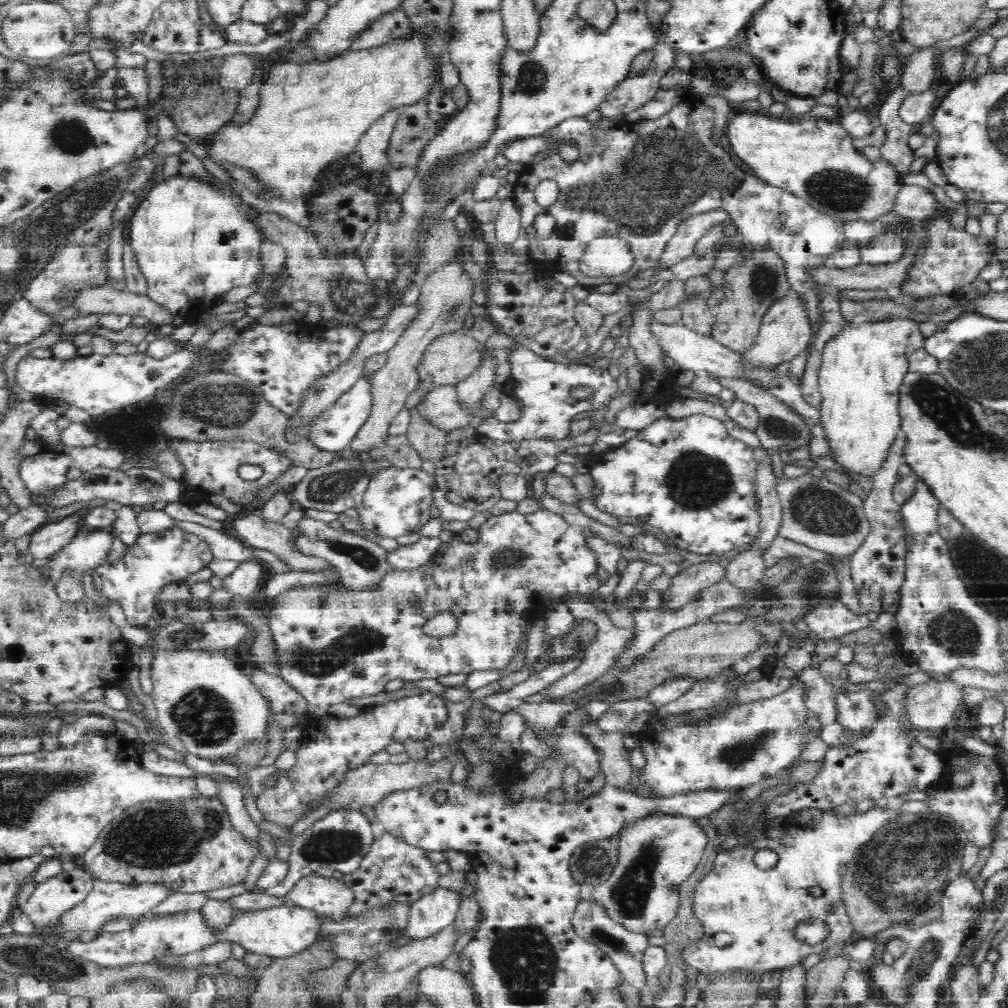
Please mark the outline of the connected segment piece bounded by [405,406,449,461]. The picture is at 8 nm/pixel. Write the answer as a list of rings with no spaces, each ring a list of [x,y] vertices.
[[[418,406],[410,411],[410,421],[405,436],[411,446],[422,458],[432,458],[434,461],[442,458],[449,432],[435,426],[423,412],[418,411]]]

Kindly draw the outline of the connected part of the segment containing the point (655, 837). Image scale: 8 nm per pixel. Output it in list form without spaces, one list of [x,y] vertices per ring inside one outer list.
[[[650,811],[627,820],[619,830],[618,862],[611,872],[611,878],[594,890],[595,901],[604,908],[609,918],[632,933],[646,934],[661,930],[674,918],[678,910],[678,886],[696,870],[704,850],[708,846],[708,834],[698,824],[698,818],[686,813]]]

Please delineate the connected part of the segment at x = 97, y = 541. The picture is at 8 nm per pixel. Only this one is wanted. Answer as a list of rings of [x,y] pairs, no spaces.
[[[83,531],[44,569],[57,580],[59,572],[66,567],[85,572],[105,564],[107,553],[112,544],[112,535],[106,532]]]

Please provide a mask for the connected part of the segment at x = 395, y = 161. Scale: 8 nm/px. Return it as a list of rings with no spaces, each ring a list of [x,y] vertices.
[[[425,100],[402,108],[388,150],[392,170],[401,166],[414,168],[422,147],[439,131],[437,123],[428,118]]]

